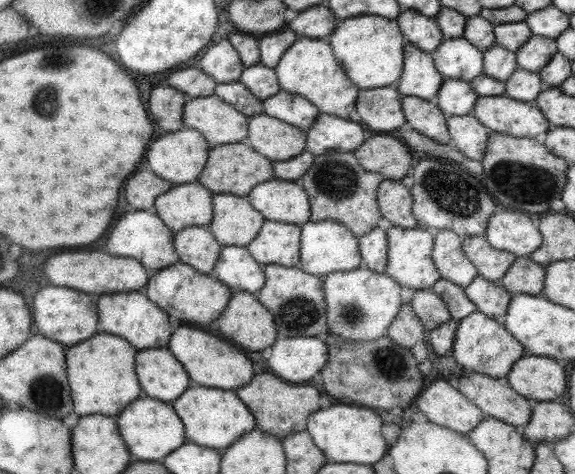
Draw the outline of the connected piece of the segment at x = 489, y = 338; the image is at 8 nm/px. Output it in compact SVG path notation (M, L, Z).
M479 311L458 320L453 341L451 351L457 364L465 371L473 371L494 379L506 377L514 362L526 354L521 343L505 330L503 324Z

